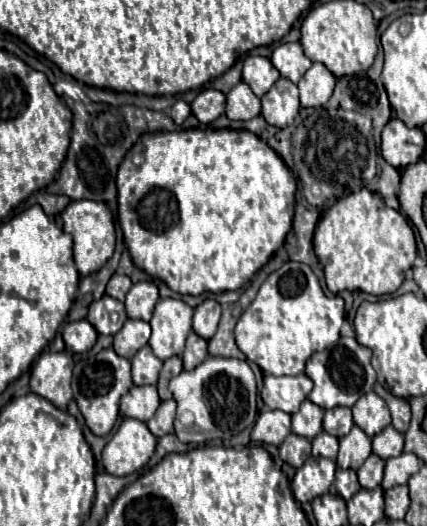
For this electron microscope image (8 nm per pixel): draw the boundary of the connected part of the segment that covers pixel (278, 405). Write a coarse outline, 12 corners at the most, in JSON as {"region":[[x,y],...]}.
{"region":[[265,375],[261,397],[269,409],[297,413],[313,381]]}

